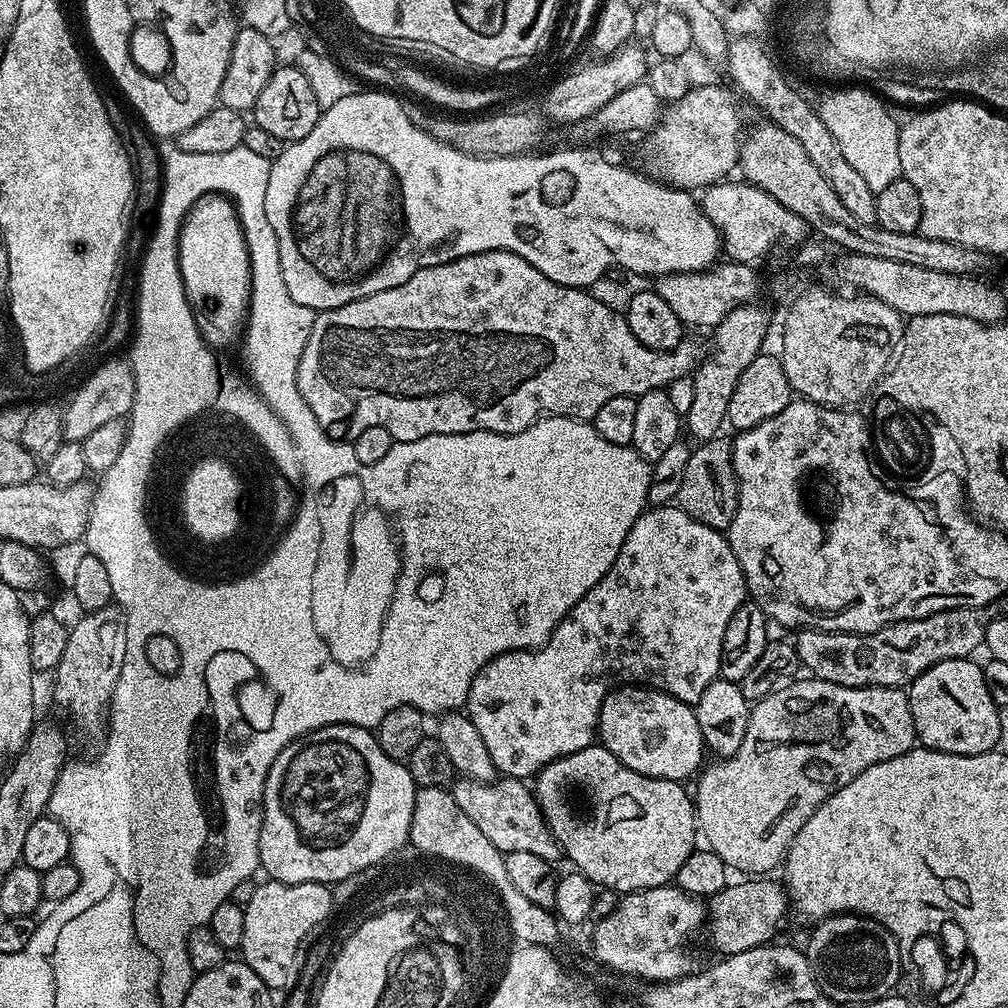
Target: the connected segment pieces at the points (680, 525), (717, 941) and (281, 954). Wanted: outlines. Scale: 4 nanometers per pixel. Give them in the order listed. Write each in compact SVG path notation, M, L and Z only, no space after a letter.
M652 506L644 511L630 526L630 534L626 534L626 542L622 542L622 550L618 550L618 558L608 573L576 603L573 608L558 622L558 626L550 634L550 638L541 648L521 650L519 652L503 652L478 670L474 682L470 686L470 694L466 705L466 715L478 726L478 734L482 734L482 742L486 742L486 750L490 750L490 758L494 762L497 773L508 778L532 778L536 773L563 756L574 754L583 748L593 747L598 736L600 723L600 707L608 693L617 686L647 686L659 692L670 694L682 702L695 706L698 698L702 698L706 686L714 682L720 674L722 662L722 638L726 638L726 626L730 626L730 618L734 618L734 610L749 599L748 583L742 574L742 566L738 566L738 558L734 558L734 550L730 546L727 535L719 528L711 528L686 514L679 506Z
M744 878L741 884L729 883L718 894L710 897L706 904L706 932L712 935L712 944L724 956L742 954L742 950L757 948L760 944L767 944L780 928L784 915L790 912L790 897L783 883L768 880L772 878Z
M271 878L265 881L265 884L257 883L254 898L244 905L246 930L242 930L239 951L244 952L243 963L248 964L258 978L262 978L268 989L288 990L300 976L300 943L304 939L307 941L313 935L311 932L334 912L332 890L329 885L318 882L284 884Z

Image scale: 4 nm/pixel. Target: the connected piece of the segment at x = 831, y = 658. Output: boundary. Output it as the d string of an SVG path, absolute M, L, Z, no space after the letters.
M951 608L938 614L930 614L917 620L903 620L897 624L887 624L876 632L865 636L857 632L823 632L817 628L805 628L795 637L796 653L801 665L808 668L817 680L825 680L834 686L851 688L903 688L915 682L930 666L947 660L962 660L971 657L972 652L982 648L984 635L988 629L990 612L988 608Z

